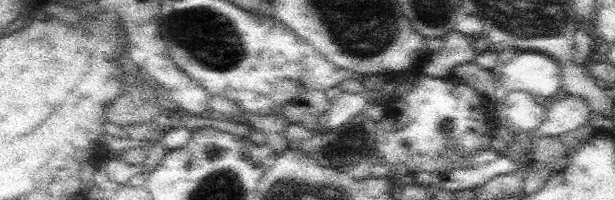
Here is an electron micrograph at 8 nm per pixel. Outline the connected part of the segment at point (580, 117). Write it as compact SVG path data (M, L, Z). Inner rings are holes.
M577 95L559 97L546 111L546 118L536 129L542 137L559 137L569 131L585 126L590 120L592 107L588 101Z

